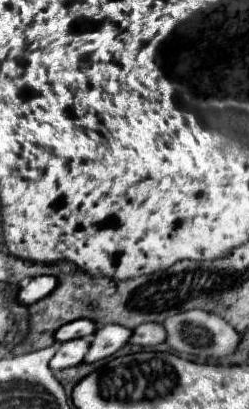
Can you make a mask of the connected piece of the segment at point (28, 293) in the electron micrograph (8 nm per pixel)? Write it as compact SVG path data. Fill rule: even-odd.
M42 275L42 277L34 277L28 283L24 283L18 291L16 301L20 305L32 305L36 301L40 301L42 297L50 295L50 291L54 291L56 287L56 279L52 275Z

